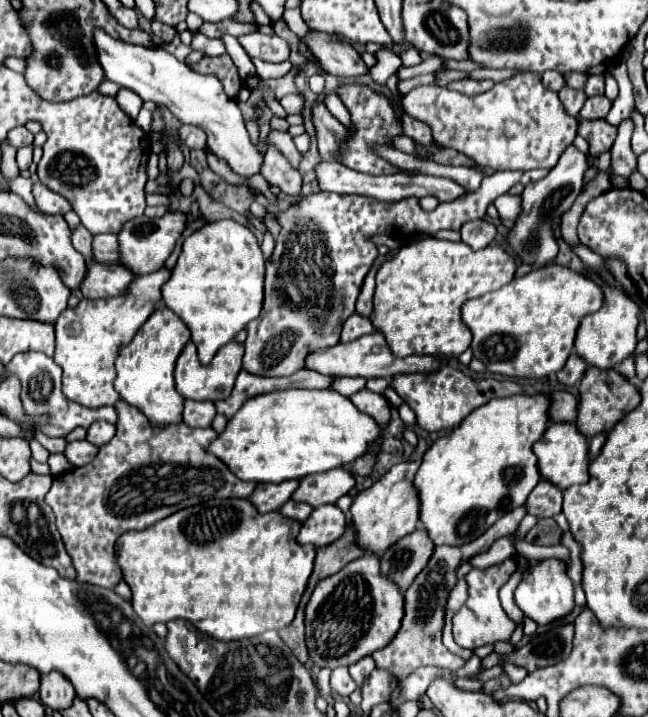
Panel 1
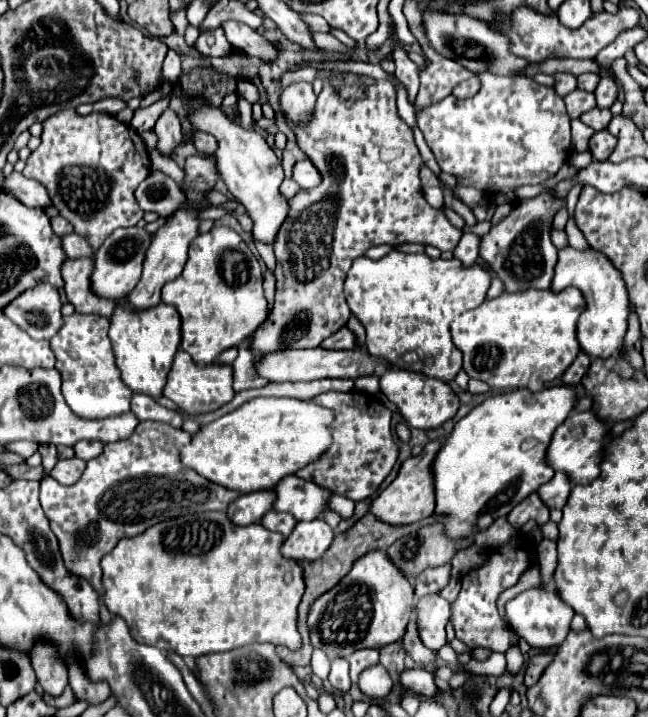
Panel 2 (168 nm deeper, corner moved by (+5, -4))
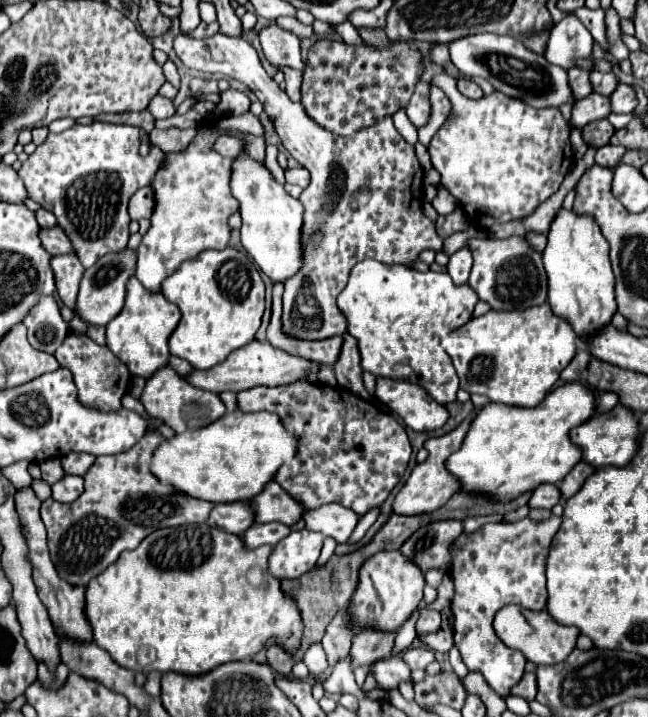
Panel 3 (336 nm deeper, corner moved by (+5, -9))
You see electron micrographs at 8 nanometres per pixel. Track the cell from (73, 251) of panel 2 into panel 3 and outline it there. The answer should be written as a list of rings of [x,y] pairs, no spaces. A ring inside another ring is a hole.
[[[53,227],[53,229],[41,229],[39,233],[45,249],[51,255],[65,255],[65,253],[75,253],[73,243],[69,241],[69,237],[65,235],[65,231],[61,227]]]

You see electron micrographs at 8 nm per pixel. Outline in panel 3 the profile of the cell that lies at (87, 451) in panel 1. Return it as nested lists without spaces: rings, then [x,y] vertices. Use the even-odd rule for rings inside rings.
[[[65,475],[55,485],[51,485],[53,497],[61,503],[71,503],[83,493],[83,477],[77,475]]]

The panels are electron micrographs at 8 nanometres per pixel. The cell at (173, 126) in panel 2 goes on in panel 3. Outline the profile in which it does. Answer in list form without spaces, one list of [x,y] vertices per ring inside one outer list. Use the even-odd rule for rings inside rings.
[[[159,95],[149,103],[149,111],[151,111],[151,115],[155,115],[155,117],[171,117],[171,115],[175,115],[173,103],[171,103],[169,99],[159,97]]]

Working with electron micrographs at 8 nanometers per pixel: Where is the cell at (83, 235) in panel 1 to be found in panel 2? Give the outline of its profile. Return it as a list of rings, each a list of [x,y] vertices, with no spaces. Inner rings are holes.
[[[53,216],[53,218],[51,218],[51,228],[53,228],[53,232],[55,232],[57,236],[65,236],[65,234],[73,232],[73,226],[71,226],[63,216]]]

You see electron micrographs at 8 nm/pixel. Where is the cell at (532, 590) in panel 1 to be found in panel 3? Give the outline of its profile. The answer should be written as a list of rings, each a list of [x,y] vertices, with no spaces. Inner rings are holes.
[[[507,605],[499,609],[493,621],[493,627],[505,645],[519,649],[529,661],[537,665],[541,663],[553,665],[553,663],[563,661],[573,651],[577,635],[579,635],[575,627],[565,627],[553,621],[553,617],[549,617],[547,611],[531,611],[531,609],[523,609],[517,605]]]

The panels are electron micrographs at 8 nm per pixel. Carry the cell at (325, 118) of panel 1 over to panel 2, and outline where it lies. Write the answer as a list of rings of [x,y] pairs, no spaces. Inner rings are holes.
[[[293,82],[281,92],[281,106],[293,122],[305,122],[313,110],[317,96],[311,82]]]

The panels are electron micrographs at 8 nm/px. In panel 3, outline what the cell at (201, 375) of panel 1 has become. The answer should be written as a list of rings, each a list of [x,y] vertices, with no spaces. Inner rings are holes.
[[[163,367],[151,379],[147,379],[147,385],[145,385],[145,391],[141,395],[141,401],[143,401],[143,405],[145,405],[145,409],[147,409],[147,413],[151,417],[163,419],[165,425],[173,427],[177,433],[185,433],[189,429],[205,427],[205,425],[217,421],[219,417],[223,417],[225,411],[227,411],[225,403],[221,401],[221,397],[217,393],[193,387],[183,375],[179,375],[171,367]]]

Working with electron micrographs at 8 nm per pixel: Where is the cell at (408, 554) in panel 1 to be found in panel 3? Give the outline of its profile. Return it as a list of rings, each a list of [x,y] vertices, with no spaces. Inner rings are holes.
[[[435,521],[417,529],[399,551],[423,573],[429,569],[447,571],[451,565],[451,547],[461,533],[461,521]]]

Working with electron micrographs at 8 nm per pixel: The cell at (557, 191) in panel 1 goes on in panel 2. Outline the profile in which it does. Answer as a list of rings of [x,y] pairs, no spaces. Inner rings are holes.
[[[541,194],[529,200],[519,200],[513,204],[511,214],[493,226],[485,236],[481,236],[479,256],[489,266],[491,272],[503,282],[505,292],[521,292],[529,288],[545,290],[551,286],[553,268],[557,264],[557,248],[549,238],[551,220],[565,200]]]

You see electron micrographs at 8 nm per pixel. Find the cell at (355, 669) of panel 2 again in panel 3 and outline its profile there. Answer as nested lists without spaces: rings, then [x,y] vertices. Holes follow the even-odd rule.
[[[359,633],[351,647],[351,665],[369,667],[391,655],[395,633]]]

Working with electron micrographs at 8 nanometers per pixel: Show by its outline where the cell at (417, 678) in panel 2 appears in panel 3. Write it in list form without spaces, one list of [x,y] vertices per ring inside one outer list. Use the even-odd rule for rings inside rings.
[[[389,657],[383,661],[377,661],[373,667],[377,685],[391,691],[397,689],[399,683],[413,683],[411,679],[411,669],[409,665],[405,665],[405,661],[401,657]]]

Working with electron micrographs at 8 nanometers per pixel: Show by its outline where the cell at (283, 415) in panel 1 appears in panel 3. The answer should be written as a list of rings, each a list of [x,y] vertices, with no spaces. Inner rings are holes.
[[[225,413],[215,423],[175,435],[159,445],[153,457],[153,473],[197,499],[213,503],[251,501],[275,477],[279,467],[299,449],[297,433],[289,431],[277,413]]]

